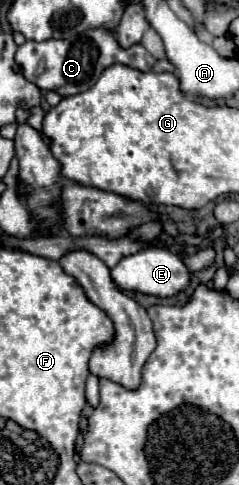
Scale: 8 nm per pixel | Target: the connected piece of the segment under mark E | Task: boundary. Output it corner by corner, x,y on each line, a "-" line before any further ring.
150,247
150,249
136,253
136,255
124,257
112,269
112,279
124,291
138,291
144,295
154,295
154,297
166,299
166,297
174,297
174,295
182,293
190,285
190,271
182,263
182,259
178,255
174,255
170,249

